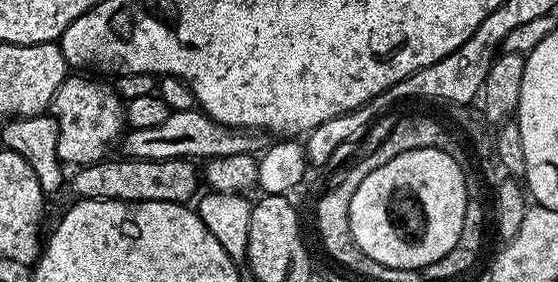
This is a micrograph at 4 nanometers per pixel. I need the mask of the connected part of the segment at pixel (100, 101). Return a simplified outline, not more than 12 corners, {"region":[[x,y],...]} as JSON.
{"region":[[69,75],[49,113],[72,167],[108,156],[125,129],[110,84]]}

